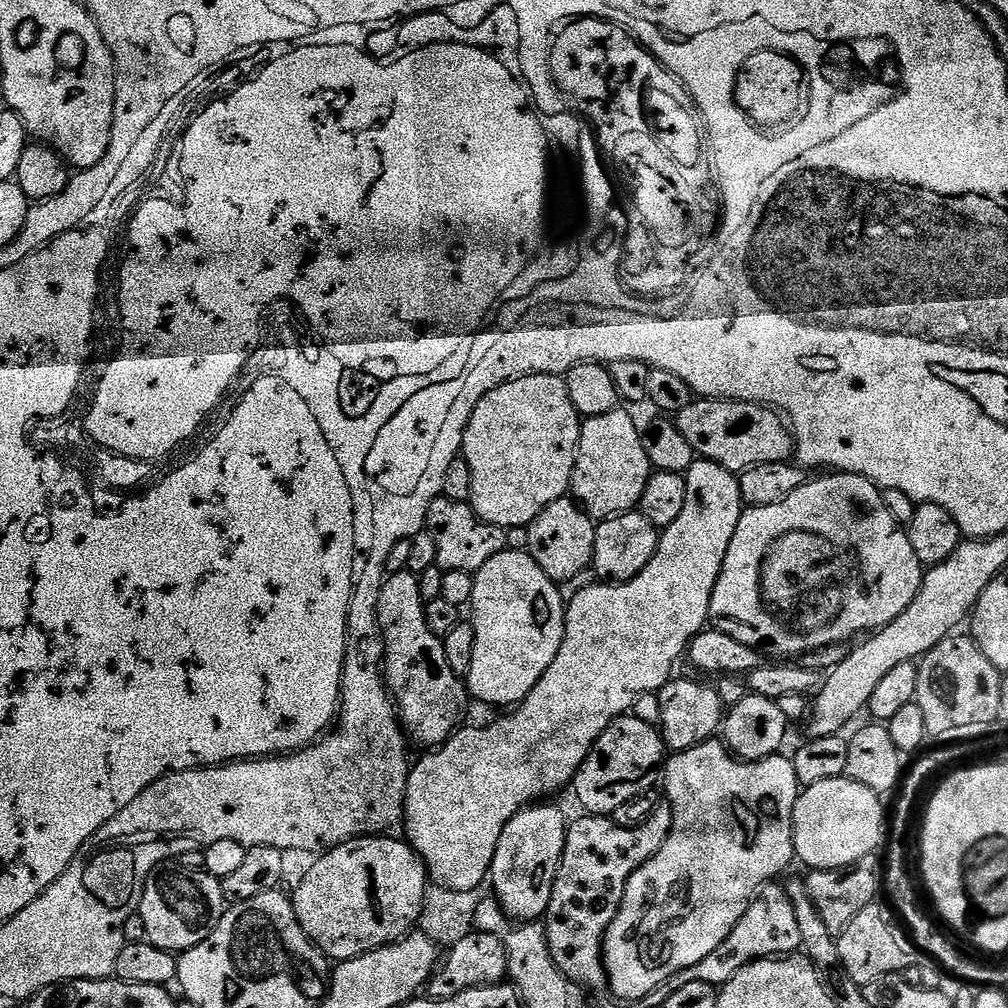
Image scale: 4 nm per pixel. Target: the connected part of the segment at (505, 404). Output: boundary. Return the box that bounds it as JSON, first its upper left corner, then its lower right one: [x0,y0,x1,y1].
[462,372,582,530]

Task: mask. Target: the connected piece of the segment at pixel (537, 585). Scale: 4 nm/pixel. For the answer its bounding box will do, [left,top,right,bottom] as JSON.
[466,552,566,704]

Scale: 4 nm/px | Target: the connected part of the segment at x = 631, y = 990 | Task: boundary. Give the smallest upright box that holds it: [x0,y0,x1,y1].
[604,738,802,1000]

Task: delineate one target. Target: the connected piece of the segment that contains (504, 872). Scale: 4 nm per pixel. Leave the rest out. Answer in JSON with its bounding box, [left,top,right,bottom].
[490,802,569,922]

